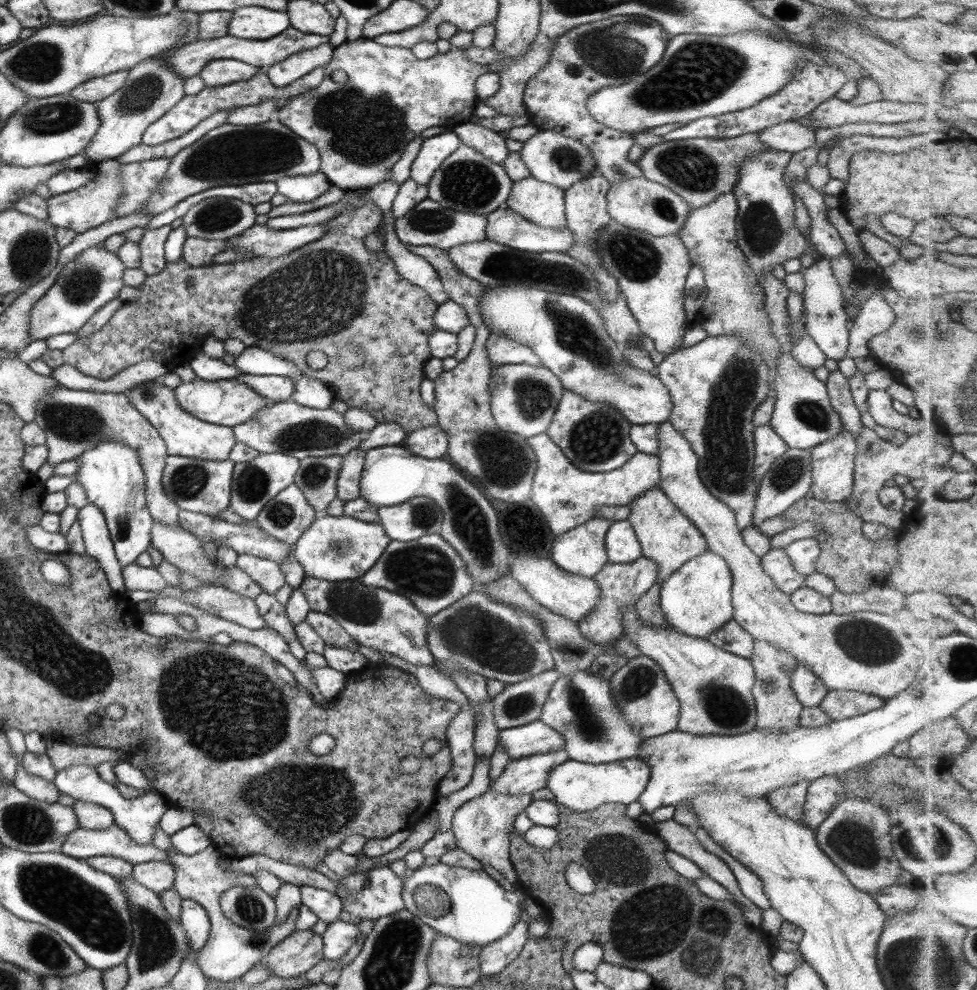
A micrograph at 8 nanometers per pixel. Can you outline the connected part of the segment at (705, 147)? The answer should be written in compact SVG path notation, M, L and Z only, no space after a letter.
M758 133L733 138L690 138L663 141L644 151L637 161L642 176L665 186L689 205L689 210L711 203L715 197L730 193L737 181L737 171L745 158L769 151L759 142Z

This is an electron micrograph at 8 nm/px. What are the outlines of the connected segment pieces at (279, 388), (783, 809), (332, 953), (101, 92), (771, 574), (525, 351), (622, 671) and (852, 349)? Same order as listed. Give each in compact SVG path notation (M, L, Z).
M237 374L238 382L251 387L262 398L271 404L285 402L293 393L293 384L290 378L284 376L253 376L250 374Z
M807 781L781 785L777 789L771 789L765 799L775 813L779 813L799 825L805 825L801 822L801 817L803 817L803 803L805 803L807 786Z
M338 918L330 922L322 935L323 959L336 961L348 951L358 936L358 928L353 924Z
M120 70L102 77L95 77L83 83L79 83L68 94L71 98L79 100L79 102L97 102L99 99L113 94L115 90L123 85L128 70Z
M782 548L767 550L759 562L762 571L783 594L791 596L793 591L804 586L804 580L799 573L795 573L789 557Z
M490 334L485 340L489 366L526 364L539 366L539 357L527 345L521 345L503 335Z
M640 654L629 659L609 678L609 693L613 703L619 707L623 719L629 721L631 729L643 740L676 730L679 703L663 674L651 658Z
M875 292L875 294L871 294L862 307L858 310L858 313L853 318L853 325L848 329L848 345L846 350L846 356L849 358L865 358L869 357L869 339L871 337L883 333L886 331L892 324L895 315L891 308L889 308L889 304L883 300L883 296L879 294L879 292Z

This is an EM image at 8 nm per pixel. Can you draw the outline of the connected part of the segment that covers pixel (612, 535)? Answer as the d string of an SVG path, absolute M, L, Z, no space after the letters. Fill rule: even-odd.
M627 520L611 522L603 546L607 563L630 563L641 557L639 542Z

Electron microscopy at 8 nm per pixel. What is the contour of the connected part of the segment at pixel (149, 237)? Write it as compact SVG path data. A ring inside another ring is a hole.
M161 226L153 230L143 230L139 245L139 268L146 275L157 274L163 270L164 259L163 244L171 227Z

